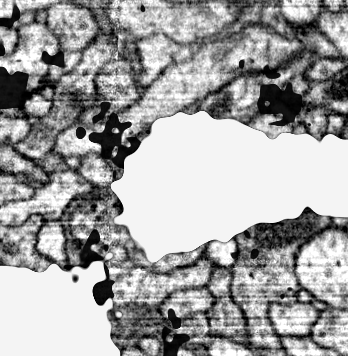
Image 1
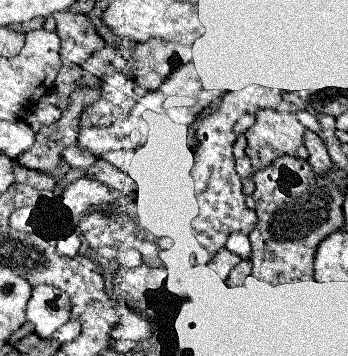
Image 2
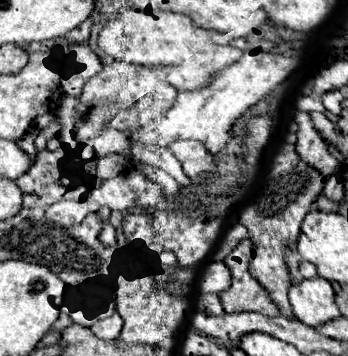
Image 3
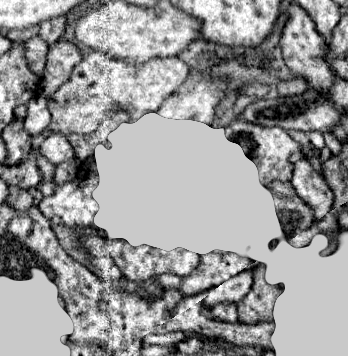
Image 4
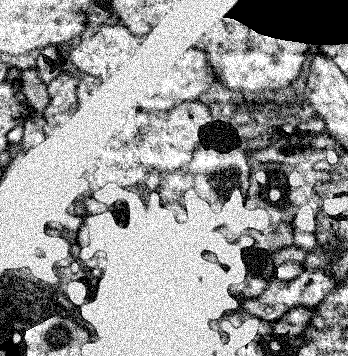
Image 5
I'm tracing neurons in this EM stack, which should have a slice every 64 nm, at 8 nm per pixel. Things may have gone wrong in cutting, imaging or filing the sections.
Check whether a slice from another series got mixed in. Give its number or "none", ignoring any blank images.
none

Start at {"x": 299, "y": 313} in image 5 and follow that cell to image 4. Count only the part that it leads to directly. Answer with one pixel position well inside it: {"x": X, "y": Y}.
{"x": 232, "y": 290}

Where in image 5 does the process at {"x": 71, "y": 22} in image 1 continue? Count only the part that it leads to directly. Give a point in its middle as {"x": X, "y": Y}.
{"x": 63, "y": 91}

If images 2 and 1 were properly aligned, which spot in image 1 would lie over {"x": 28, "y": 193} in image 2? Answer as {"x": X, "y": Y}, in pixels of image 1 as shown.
{"x": 16, "y": 186}

